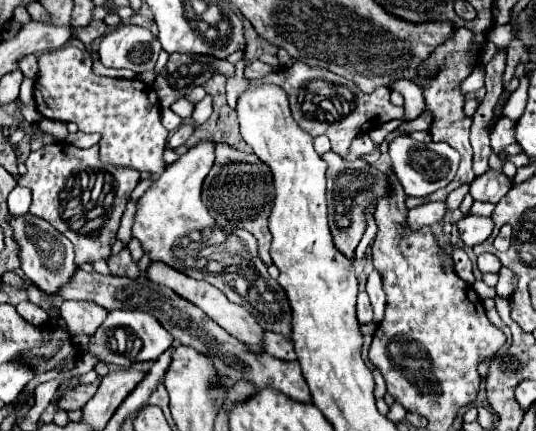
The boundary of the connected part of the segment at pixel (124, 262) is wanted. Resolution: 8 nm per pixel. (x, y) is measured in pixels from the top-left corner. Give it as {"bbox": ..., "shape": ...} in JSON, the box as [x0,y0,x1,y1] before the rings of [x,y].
{"bbox":[107,247,141,279],"shape":[[[125,247],[125,249],[121,249],[121,253],[119,253],[119,255],[111,257],[111,259],[107,261],[107,265],[109,265],[111,275],[129,277],[129,279],[137,279],[137,277],[141,275],[141,273],[139,273],[137,263],[133,263],[133,261],[131,261],[131,255],[129,255],[129,249],[127,249],[127,247]]]}

